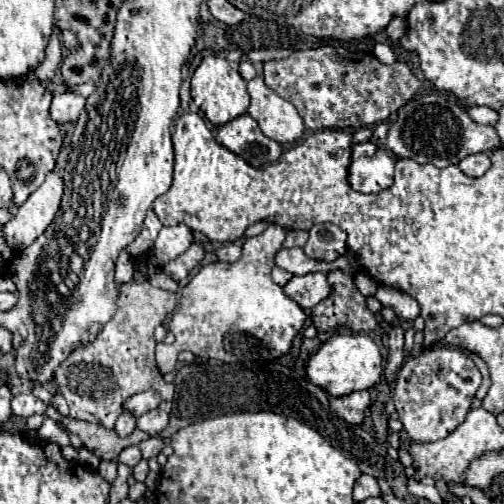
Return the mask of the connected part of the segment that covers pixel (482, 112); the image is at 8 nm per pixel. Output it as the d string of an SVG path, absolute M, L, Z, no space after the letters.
M475 105L475 107L467 107L467 113L473 121L477 123L483 123L483 125L497 125L497 119L499 119L499 113L491 107L485 107L485 105Z

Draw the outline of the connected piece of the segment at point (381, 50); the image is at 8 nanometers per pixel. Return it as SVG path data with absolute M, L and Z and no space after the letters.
M377 43L373 53L375 53L375 57L377 57L381 63L387 63L387 65L397 61L397 53L395 53L389 45L385 45L385 43Z

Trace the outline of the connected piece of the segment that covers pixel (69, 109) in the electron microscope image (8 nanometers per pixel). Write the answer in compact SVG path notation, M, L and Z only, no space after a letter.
M59 93L59 95L53 95L51 117L59 125L61 123L75 123L77 117L81 115L83 107L85 107L85 97L77 95L77 93Z

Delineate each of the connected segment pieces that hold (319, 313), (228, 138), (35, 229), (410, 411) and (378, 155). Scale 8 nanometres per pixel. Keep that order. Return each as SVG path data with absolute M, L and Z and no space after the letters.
M331 271L331 273L327 273L327 281L329 281L329 287L331 287L329 297L323 299L319 305L315 305L311 309L311 321L313 321L315 329L319 333L327 333L327 331L339 329L339 327L347 327L347 329L357 331L357 333L371 333L377 327L377 319L367 309L365 295L359 293L359 289L355 287L353 277L345 275L341 271Z
M247 113L231 119L227 125L221 125L217 141L255 167L263 163L275 163L283 153L283 147L265 137L259 131L257 121Z
M51 171L43 185L19 207L17 215L3 225L3 237L13 251L21 251L31 245L51 225L59 211L61 195L63 179Z
M433 347L423 351L421 357L405 359L395 379L393 401L407 437L413 443L431 443L447 437L463 423L479 385L481 373L461 349Z
M355 143L351 165L349 165L349 183L355 191L361 193L379 193L393 185L395 157L391 157L377 143Z

